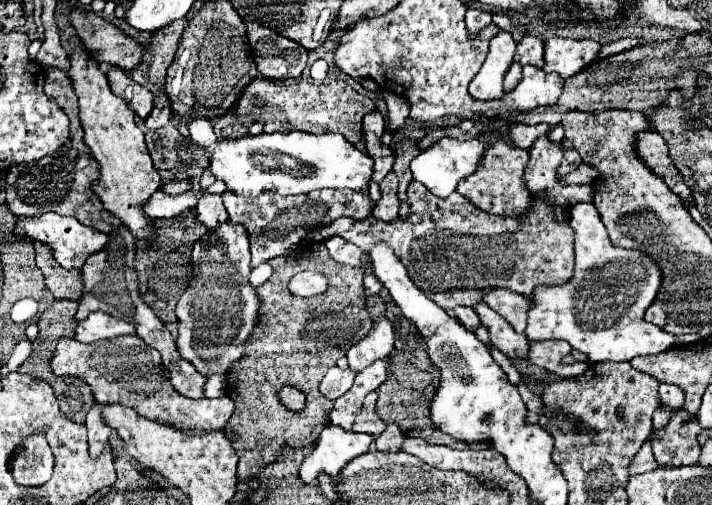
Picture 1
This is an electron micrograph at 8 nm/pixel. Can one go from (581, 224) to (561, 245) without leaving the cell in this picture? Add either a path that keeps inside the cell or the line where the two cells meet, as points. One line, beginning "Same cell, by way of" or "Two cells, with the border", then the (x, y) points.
Two cells, with the border (530, 299), (536, 286), (565, 284), (566, 282), (569, 282), (570, 278), (573, 276), (573, 269), (575, 266), (573, 230), (567, 223)

